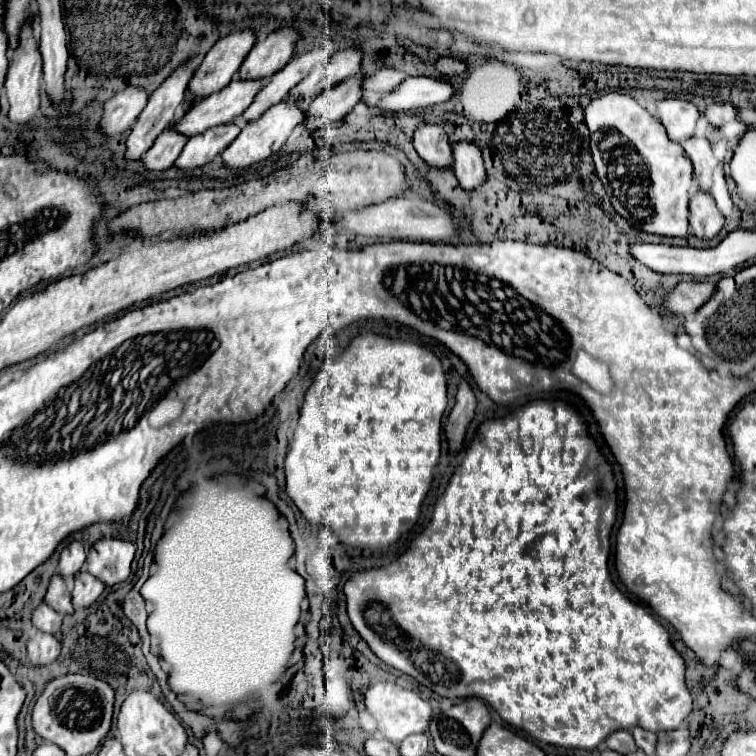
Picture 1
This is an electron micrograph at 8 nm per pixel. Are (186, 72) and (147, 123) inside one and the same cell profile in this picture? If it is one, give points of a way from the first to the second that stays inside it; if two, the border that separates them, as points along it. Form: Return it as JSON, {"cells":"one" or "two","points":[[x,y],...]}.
{"cells":"one","points":[[159,98]]}

